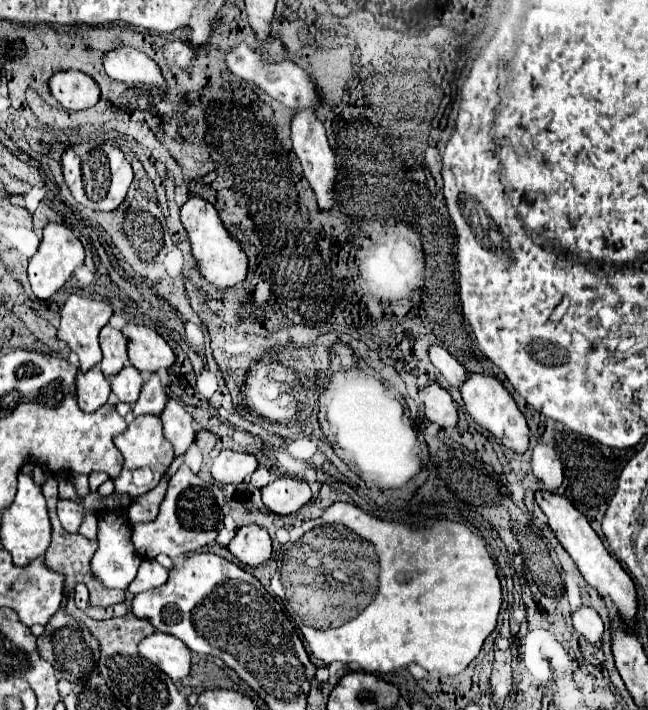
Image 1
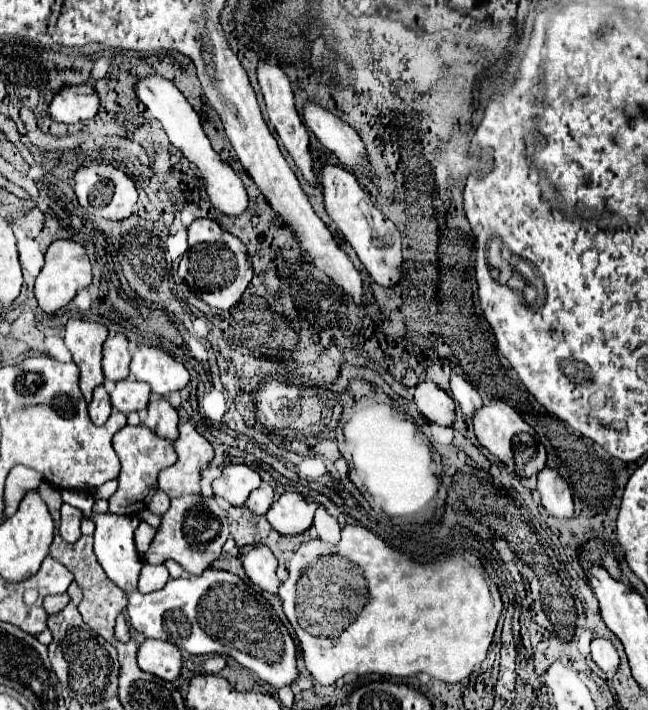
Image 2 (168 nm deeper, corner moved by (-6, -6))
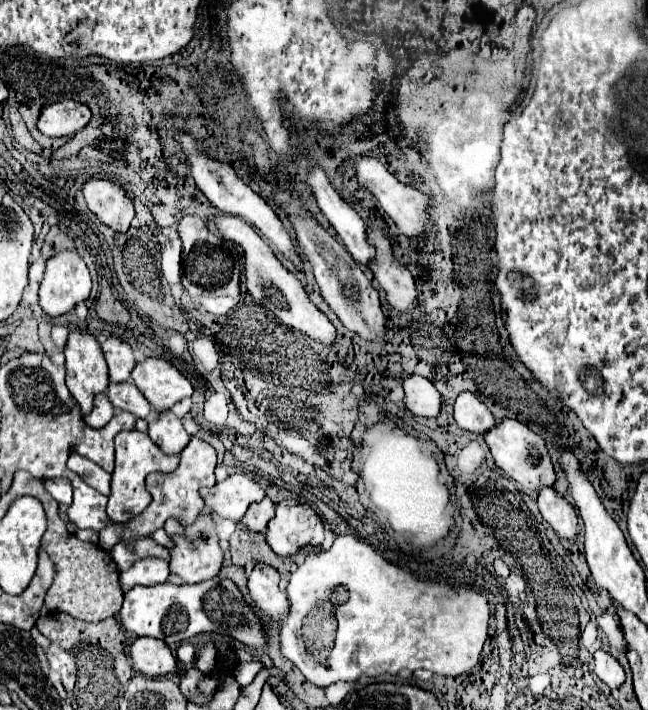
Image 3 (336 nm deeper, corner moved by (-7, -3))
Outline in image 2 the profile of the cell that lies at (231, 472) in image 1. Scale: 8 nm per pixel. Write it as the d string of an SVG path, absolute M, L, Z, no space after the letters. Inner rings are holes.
M229 464L223 468L223 474L213 482L213 492L233 506L245 504L251 490L259 488L259 474L245 464Z

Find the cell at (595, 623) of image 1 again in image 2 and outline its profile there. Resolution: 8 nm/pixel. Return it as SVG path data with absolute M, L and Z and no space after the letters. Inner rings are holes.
M595 636L591 640L591 658L595 660L595 664L605 670L605 672L613 672L619 664L619 656L617 656L617 650L615 646L607 640L607 638L601 638L601 636Z

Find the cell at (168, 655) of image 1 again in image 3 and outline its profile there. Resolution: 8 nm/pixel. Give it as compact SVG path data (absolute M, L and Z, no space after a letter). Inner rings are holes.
M134 639L128 647L134 671L146 677L164 677L178 671L178 661L160 639Z

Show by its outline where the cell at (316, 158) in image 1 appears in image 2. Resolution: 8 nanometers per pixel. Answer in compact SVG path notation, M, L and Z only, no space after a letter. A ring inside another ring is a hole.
M323 164L319 168L321 188L325 196L325 210L333 224L343 232L345 240L353 246L359 260L365 264L371 278L381 286L393 286L399 282L399 268L403 262L401 256L401 234L395 224L385 218L361 190L357 178L345 170L341 164Z

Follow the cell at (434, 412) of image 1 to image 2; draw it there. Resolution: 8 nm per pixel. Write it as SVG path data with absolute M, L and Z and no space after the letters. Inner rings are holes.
M421 382L415 386L415 404L419 412L433 424L451 426L455 420L455 402L433 382Z

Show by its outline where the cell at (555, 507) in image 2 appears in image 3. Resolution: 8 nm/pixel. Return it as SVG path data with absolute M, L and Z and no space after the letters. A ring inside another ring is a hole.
M544 487L538 495L538 509L542 517L548 521L548 525L554 529L554 533L560 539L566 539L568 543L576 543L578 539L578 517L576 509L562 499L556 489Z

